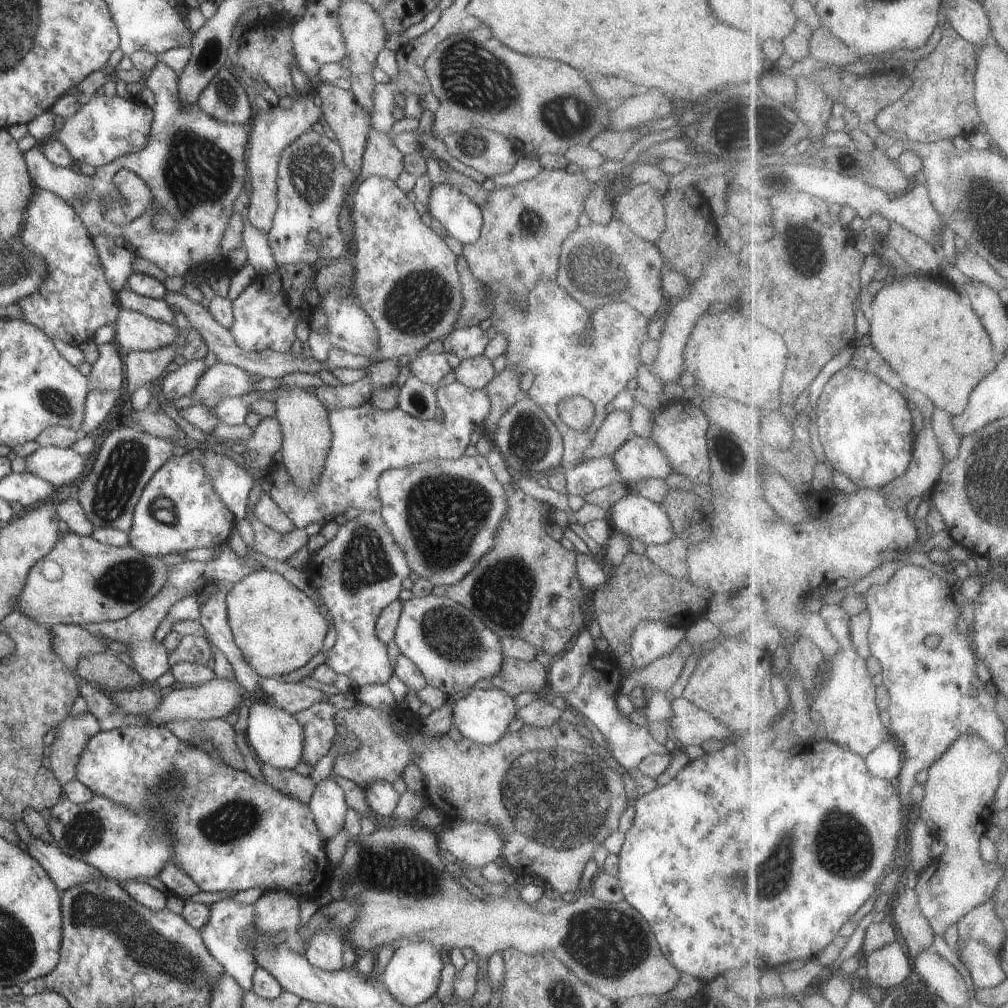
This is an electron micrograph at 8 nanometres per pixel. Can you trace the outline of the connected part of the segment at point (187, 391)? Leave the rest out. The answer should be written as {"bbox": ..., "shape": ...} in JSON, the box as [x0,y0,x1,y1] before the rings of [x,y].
{"bbox":[161,360,206,402],"shape":[[[204,360],[187,361],[175,370],[166,375],[161,389],[168,402],[173,402],[174,398],[191,395],[196,388],[198,380],[206,372]]]}

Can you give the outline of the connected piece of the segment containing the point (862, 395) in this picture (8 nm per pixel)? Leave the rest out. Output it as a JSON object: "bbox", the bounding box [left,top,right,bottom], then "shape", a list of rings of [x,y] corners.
{"bbox":[817,365,917,489],"shape":[[[848,365],[825,386],[817,403],[817,410],[819,437],[829,465],[848,476],[859,489],[885,488],[910,471],[917,438],[915,415],[905,395],[890,386],[886,380],[882,380],[878,374]]]}

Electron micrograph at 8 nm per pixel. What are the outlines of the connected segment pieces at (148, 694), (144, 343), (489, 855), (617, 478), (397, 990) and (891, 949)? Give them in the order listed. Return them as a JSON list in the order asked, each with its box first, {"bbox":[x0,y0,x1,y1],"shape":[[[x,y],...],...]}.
[{"bbox":[108,684,162,715],"shape":[[[147,684],[136,689],[108,692],[110,700],[120,706],[126,714],[142,715],[156,710],[162,700],[160,689],[155,684]]]},{"bbox":[113,308,181,351],"shape":[[[120,308],[113,325],[118,346],[131,351],[152,351],[174,345],[176,334],[181,332],[172,324],[158,322],[126,308]]]},{"bbox":[439,822,506,869],"shape":[[[464,822],[458,828],[448,826],[446,830],[439,831],[439,837],[442,848],[455,856],[458,863],[464,862],[470,869],[483,868],[490,862],[495,862],[506,842],[496,828],[478,822]]]},{"bbox":[565,457,622,497],"shape":[[[611,457],[585,460],[575,468],[565,470],[567,495],[586,497],[590,492],[622,482],[622,476]]]},{"bbox":[376,942,446,1007],"shape":[[[414,942],[397,945],[393,956],[380,974],[376,974],[376,982],[388,990],[390,996],[400,1004],[414,1007],[433,998],[441,982],[441,972],[446,961],[446,954],[432,942]]]},{"bbox":[867,942,914,991],"shape":[[[894,942],[867,955],[869,983],[891,991],[908,982],[914,972],[914,959],[908,956],[902,942]]]}]

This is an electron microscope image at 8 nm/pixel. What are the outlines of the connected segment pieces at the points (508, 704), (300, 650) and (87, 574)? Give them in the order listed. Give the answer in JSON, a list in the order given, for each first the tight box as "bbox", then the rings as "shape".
[{"bbox":[452,689,518,746],"shape":[[[472,689],[455,699],[452,707],[452,725],[462,734],[462,737],[476,744],[483,746],[495,744],[509,731],[509,726],[515,719],[518,708],[514,698],[514,695],[506,694],[501,689]]]},{"bbox":[226,569,329,678],"shape":[[[262,569],[234,583],[226,596],[228,623],[248,666],[262,678],[290,674],[317,655],[329,629],[324,614],[284,576]]]},{"bbox":[14,533,170,626],"shape":[[[61,533],[58,542],[28,570],[14,608],[42,626],[118,621],[138,611],[166,584],[170,565],[158,556],[144,556],[136,548],[116,548],[87,535]]]}]

